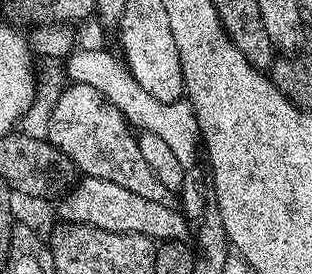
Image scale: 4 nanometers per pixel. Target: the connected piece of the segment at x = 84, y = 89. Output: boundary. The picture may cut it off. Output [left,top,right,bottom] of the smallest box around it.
[47,83,167,201]

